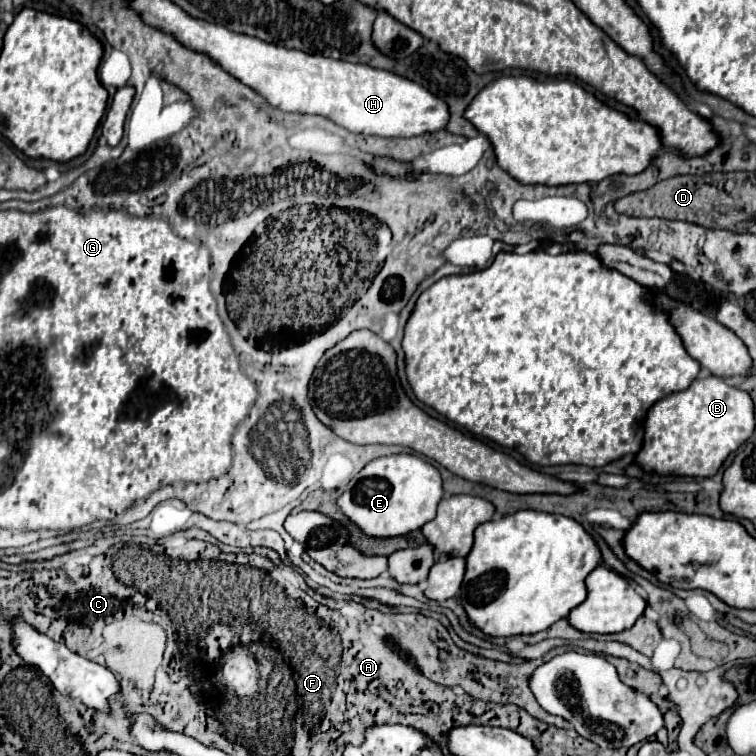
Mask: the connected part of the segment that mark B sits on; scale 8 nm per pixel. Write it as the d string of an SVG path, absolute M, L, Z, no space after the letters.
M709 375L705 379L695 379L685 391L671 393L659 399L653 407L649 407L643 423L643 447L635 455L635 463L647 471L657 475L687 475L687 477L713 477L723 461L743 445L755 429L755 413L753 401L749 393L727 385L721 377Z

